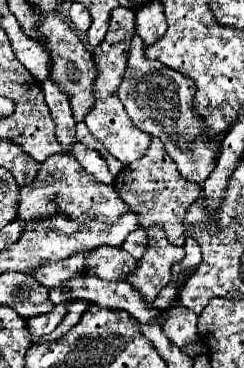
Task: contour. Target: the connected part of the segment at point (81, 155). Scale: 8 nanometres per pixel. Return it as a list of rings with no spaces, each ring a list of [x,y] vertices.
[[[75,142],[71,146],[71,156],[77,158],[83,166],[83,170],[87,174],[91,174],[93,178],[97,178],[99,182],[107,182],[107,184],[113,184],[113,176],[111,172],[107,170],[107,160],[97,152],[97,150],[91,150],[87,146],[83,146],[81,142]]]

